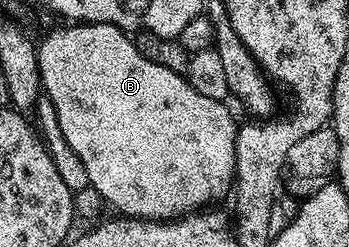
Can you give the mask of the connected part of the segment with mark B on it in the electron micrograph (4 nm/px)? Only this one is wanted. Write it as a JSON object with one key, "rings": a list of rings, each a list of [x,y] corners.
{"rings":[[[81,23],[60,25],[57,31],[52,31],[44,40],[39,40],[36,48],[38,69],[40,70],[40,86],[43,94],[54,105],[55,126],[60,136],[74,149],[78,161],[86,169],[89,184],[104,198],[109,208],[117,207],[119,214],[124,217],[143,219],[145,221],[171,221],[186,215],[191,215],[205,205],[216,205],[224,194],[231,192],[236,178],[236,128],[238,119],[232,116],[229,105],[223,99],[205,97],[188,84],[187,78],[178,72],[172,72],[166,66],[156,65],[146,60],[135,47],[129,32],[123,27],[116,27],[112,23]]]}

